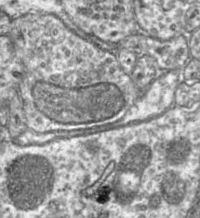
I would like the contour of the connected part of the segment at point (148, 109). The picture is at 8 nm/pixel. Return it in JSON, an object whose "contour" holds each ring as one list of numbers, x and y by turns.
{"contour":[[173,69,170,71,162,72,145,90,142,91,140,97,129,108,124,117,118,120,117,122,108,124,106,127,102,128,80,129,72,131,51,131,51,132,56,132,56,134,58,134,57,138,69,138,69,137,89,135,97,132,103,132,118,127,126,126,128,124,150,120,152,118,160,116,170,107,175,105,175,92,180,82,182,82,182,69]]}

